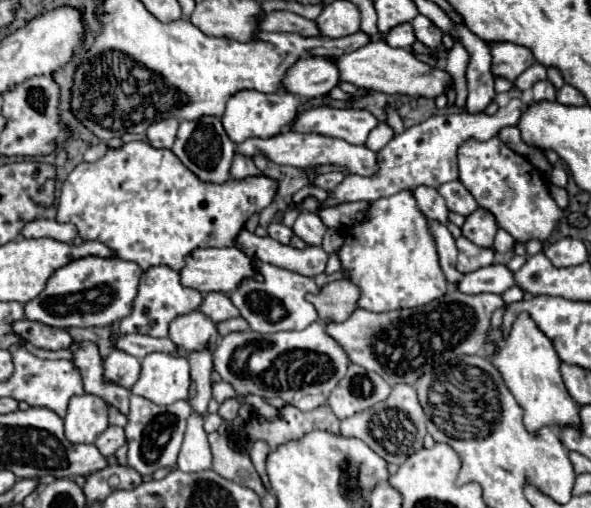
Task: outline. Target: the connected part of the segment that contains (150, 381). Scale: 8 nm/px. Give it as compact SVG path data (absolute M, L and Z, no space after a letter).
M153 352L141 360L139 380L133 384L131 394L143 396L153 404L167 406L177 400L185 400L189 384L189 362L185 358Z

